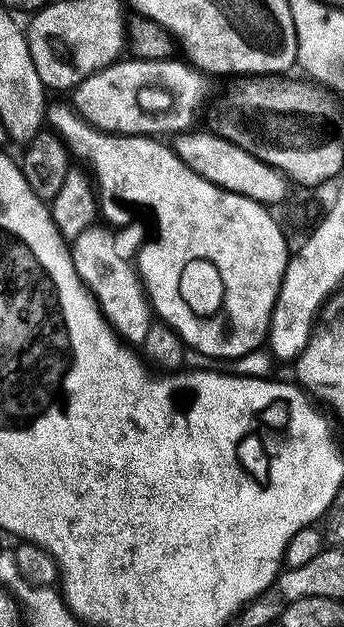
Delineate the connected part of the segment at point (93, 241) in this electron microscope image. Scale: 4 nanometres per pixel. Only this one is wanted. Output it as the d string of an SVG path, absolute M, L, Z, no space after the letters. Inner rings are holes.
M95 225L87 229L83 237L72 240L71 250L79 277L97 299L114 331L128 344L142 345L155 324L155 312L149 304L145 285L141 282L141 272L135 262L145 245L147 231L133 226L113 230L105 225Z

